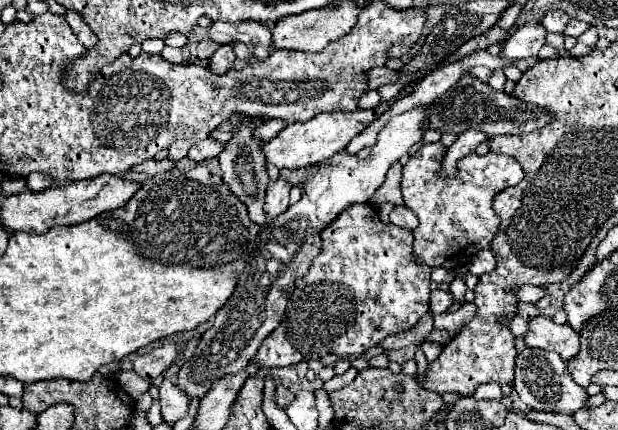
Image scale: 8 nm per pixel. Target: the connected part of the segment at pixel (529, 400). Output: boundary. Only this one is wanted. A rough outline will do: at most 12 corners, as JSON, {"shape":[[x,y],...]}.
{"shape":[[557,352],[515,356],[519,398],[531,410],[573,414],[587,400]]}

